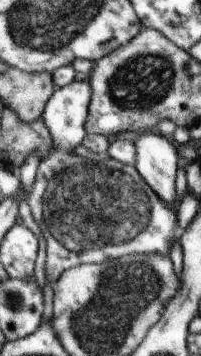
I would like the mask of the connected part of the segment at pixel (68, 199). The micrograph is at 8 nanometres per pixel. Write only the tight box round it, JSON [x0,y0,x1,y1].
[26,79,179,286]

